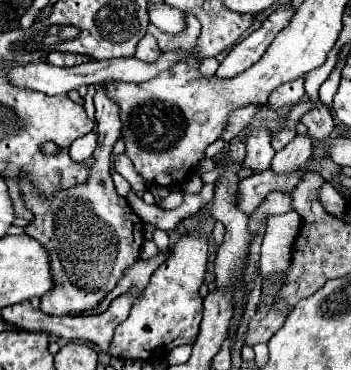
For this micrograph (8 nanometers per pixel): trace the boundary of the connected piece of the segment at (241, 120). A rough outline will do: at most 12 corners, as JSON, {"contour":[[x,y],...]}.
{"contour":[[259,104],[235,110],[221,138],[229,142],[251,124]]}

